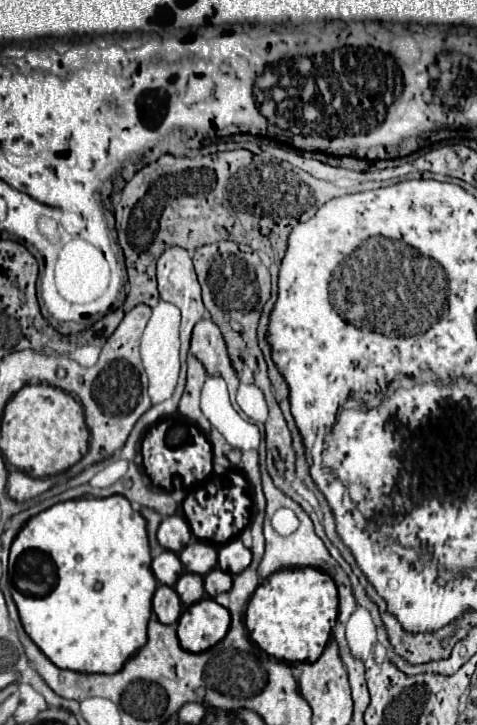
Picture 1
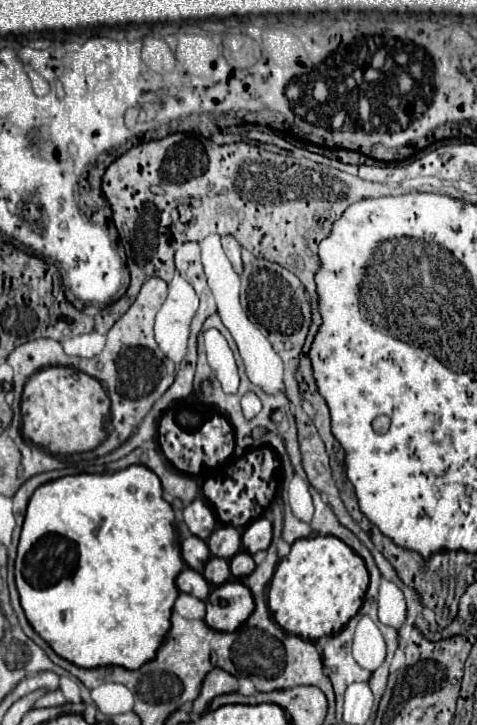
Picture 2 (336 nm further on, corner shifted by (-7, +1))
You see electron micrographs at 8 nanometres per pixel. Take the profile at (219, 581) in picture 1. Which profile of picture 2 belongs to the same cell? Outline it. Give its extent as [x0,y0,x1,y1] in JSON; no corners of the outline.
[230,551,256,579]

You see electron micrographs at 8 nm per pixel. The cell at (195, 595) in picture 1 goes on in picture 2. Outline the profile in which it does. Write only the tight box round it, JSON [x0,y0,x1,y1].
[204,557,230,585]

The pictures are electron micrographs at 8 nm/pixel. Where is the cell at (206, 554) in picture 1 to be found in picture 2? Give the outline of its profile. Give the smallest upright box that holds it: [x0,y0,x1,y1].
[208,525,242,557]

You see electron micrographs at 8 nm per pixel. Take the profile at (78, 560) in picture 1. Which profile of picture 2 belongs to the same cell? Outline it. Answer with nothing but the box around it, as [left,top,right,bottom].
[16,465,184,669]

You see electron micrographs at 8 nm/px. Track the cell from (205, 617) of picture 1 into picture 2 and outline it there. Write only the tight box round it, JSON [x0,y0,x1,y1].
[206,579,254,631]

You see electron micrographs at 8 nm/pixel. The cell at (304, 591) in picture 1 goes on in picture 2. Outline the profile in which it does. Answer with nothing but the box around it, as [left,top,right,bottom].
[268,535,370,641]

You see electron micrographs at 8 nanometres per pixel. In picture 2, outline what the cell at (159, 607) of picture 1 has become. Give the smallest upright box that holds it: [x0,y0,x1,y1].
[176,567,210,599]

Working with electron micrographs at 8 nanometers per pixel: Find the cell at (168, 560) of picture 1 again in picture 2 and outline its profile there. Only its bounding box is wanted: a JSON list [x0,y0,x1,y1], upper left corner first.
[182,535,212,571]

